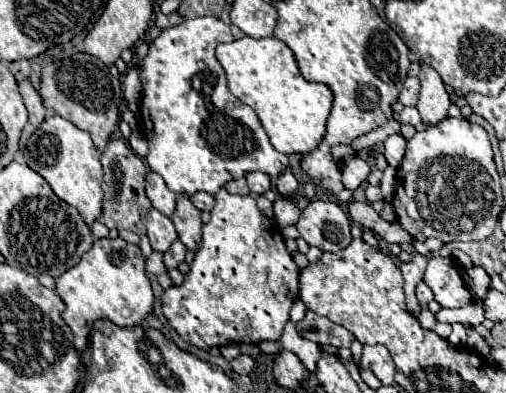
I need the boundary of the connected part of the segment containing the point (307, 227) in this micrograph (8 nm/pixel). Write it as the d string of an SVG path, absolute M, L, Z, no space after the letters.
M313 201L305 207L297 221L297 231L321 251L345 249L351 241L349 217L333 201Z

